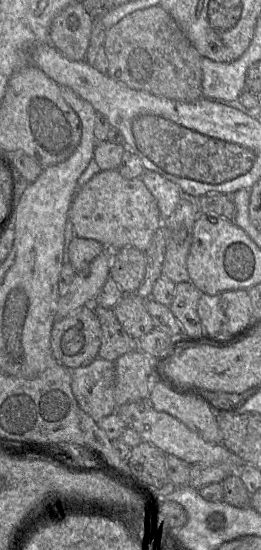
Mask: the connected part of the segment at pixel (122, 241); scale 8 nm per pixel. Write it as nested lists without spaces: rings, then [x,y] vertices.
[[[104,170],[95,174],[74,195],[69,219],[75,235],[93,239],[112,251],[135,247],[146,251],[163,220],[157,201],[141,178],[126,179],[118,170]]]

